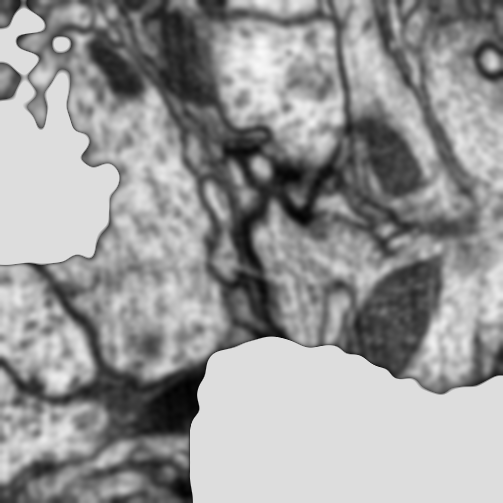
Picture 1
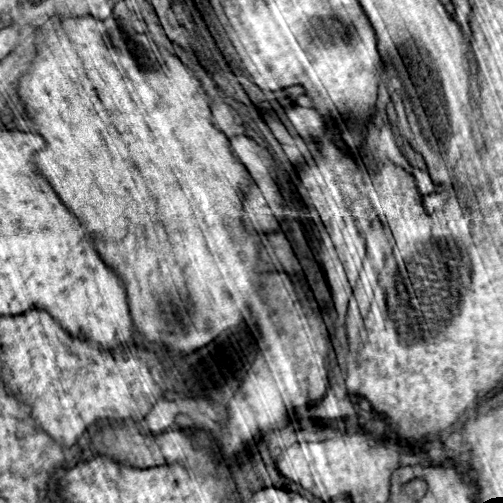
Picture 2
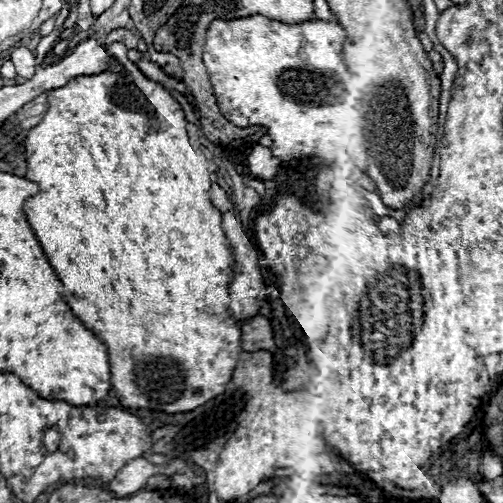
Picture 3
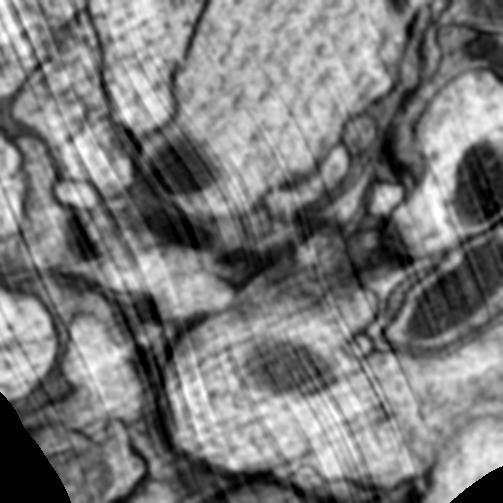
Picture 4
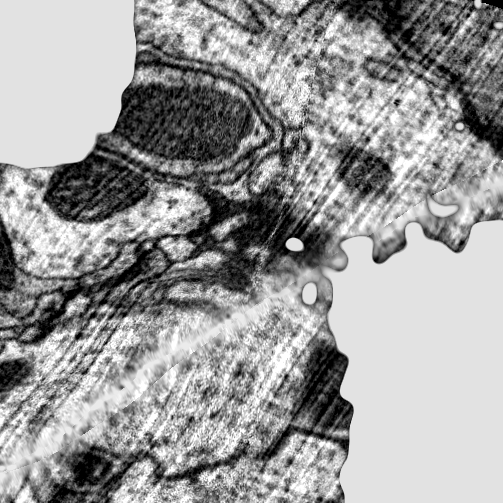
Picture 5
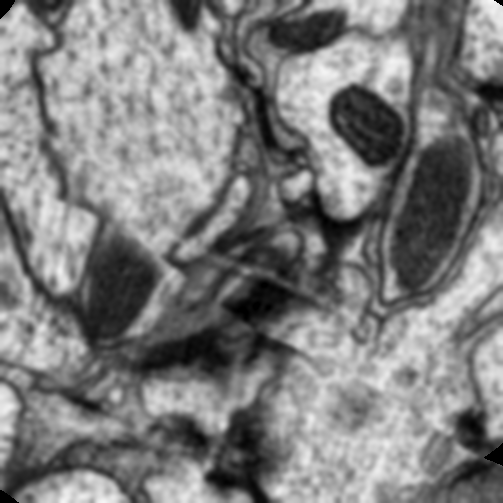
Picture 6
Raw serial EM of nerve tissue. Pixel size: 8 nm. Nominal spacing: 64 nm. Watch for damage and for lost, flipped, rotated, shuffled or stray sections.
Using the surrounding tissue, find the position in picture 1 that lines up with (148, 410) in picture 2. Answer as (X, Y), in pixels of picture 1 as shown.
(96, 451)

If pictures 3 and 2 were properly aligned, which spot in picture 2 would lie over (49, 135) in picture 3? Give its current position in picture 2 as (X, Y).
(40, 83)

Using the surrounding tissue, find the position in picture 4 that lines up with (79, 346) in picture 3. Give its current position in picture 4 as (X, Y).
(155, 100)

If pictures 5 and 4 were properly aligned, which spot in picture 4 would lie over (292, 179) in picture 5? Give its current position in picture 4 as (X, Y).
(332, 322)

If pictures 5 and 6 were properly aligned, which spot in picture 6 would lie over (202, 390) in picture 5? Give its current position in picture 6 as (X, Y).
(110, 114)

